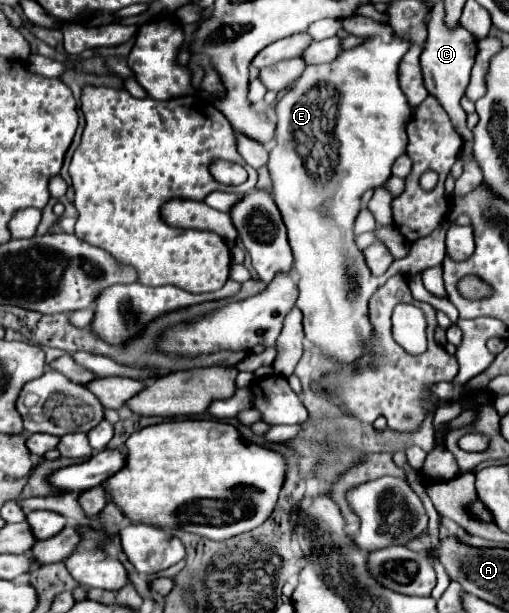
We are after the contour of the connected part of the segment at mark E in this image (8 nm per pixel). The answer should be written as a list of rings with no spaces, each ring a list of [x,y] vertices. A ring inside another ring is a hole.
[[[365,16],[345,18],[343,28],[347,34],[363,38],[363,44],[339,52],[333,62],[307,66],[293,88],[277,102],[277,144],[269,154],[267,168],[273,180],[273,196],[279,204],[295,256],[295,270],[299,274],[297,308],[303,312],[305,336],[321,354],[335,358],[339,364],[349,364],[365,352],[363,340],[371,336],[371,324],[367,320],[367,302],[371,294],[397,272],[411,276],[427,266],[439,266],[445,254],[447,230],[445,224],[439,224],[429,236],[413,242],[415,250],[403,259],[395,259],[388,269],[388,276],[375,278],[367,272],[363,254],[353,244],[353,220],[361,210],[361,194],[369,188],[379,188],[389,180],[393,162],[405,154],[405,126],[413,116],[413,108],[399,88],[397,68],[411,44],[407,36],[395,36],[391,26],[373,22]]]

